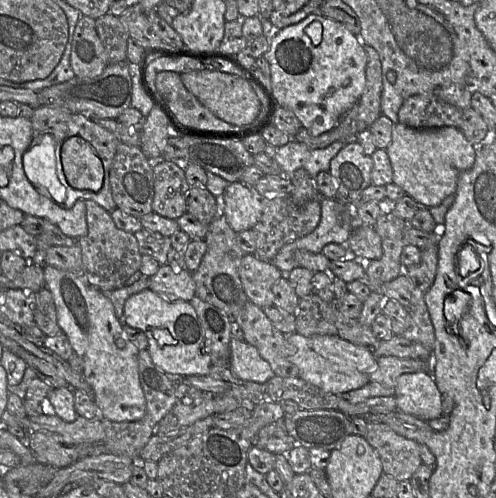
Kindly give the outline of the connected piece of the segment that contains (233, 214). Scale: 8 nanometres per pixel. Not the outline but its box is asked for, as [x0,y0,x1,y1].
[220,182,262,232]

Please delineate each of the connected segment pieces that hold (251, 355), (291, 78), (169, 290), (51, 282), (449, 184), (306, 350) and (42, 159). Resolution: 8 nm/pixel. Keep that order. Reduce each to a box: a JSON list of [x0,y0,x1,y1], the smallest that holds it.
[[229,341,275,383],[263,14,367,137],[149,264,196,302],[43,265,146,422],[386,123,476,207],[286,335,377,395],[23,133,67,205]]

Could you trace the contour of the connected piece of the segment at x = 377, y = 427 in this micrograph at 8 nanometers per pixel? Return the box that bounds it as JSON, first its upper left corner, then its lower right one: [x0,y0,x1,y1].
[364,422,422,482]

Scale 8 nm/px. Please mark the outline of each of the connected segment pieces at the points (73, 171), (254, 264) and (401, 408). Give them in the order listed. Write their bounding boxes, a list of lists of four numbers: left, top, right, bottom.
[[61,136,103,192],[239,254,282,309],[394,372,442,421]]

